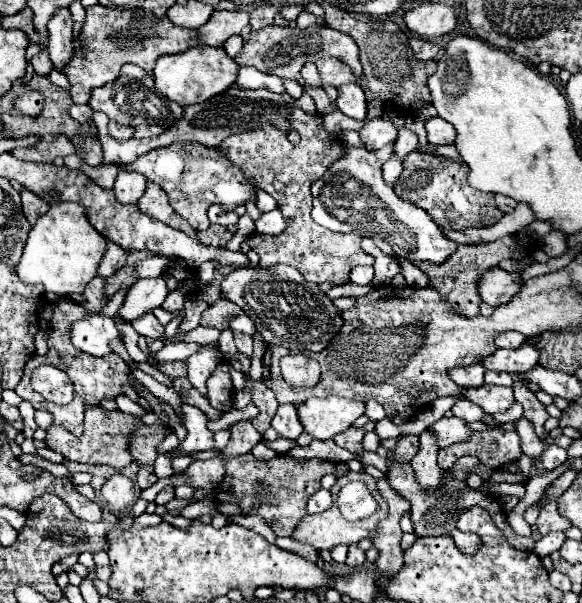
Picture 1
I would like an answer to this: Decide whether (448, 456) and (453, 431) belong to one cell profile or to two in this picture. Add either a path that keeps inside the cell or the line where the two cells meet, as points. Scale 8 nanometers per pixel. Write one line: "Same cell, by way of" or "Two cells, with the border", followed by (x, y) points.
Two cells, with the border (439, 449), (447, 448), (448, 446), (460, 442), (467, 442), (473, 432)

